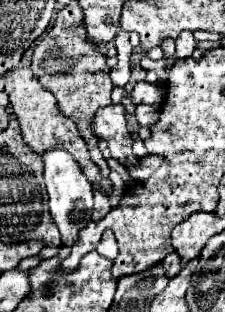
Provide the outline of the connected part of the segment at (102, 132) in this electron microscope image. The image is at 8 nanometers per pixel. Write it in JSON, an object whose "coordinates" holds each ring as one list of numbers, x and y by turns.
{"coordinates":[[110,103,106,107,100,107,96,115,92,117,92,131,98,139,104,139,108,143,110,155,126,169,138,167,140,159,132,153,134,137,128,131,126,123,126,109,122,103]]}

